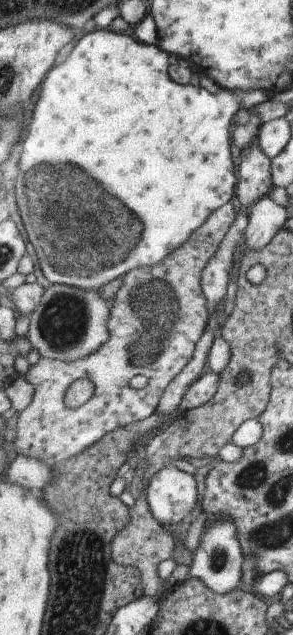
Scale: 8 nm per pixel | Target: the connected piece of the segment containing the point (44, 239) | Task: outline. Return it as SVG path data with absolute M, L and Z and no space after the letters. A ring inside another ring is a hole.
M96 28L95 30L90 30L87 32L74 46L71 50L71 53L67 56L62 63L54 66L53 69L50 69L50 72L46 75L44 82L41 84L41 91L36 94L36 98L34 100L34 111L32 122L29 124L29 128L27 130L27 135L23 140L23 150L21 152L21 157L19 158L19 172L18 176L22 174L22 178L18 178L18 190L22 190L22 194L20 194L20 204L22 204L22 218L24 218L25 228L28 228L27 234L32 244L35 248L38 248L38 252L36 254L39 256L39 264L43 274L46 276L47 280L54 283L60 283L65 285L72 285L75 287L80 287L81 289L92 289L100 291L102 286L106 286L108 282L112 282L114 278L118 278L118 276L126 276L130 274L131 270L136 270L140 267L151 267L152 265L156 265L157 262L164 261L166 257L169 256L170 253L173 253L176 249L181 248L182 245L185 244L186 241L192 237L194 232L197 232L198 229L201 228L202 225L205 224L206 221L209 220L210 216L214 214L221 206L224 206L228 203L228 200L232 200L232 196L234 196L234 192L236 192L236 182L239 182L239 178L236 178L236 166L234 166L234 157L232 156L232 139L230 138L230 124L232 124L232 120L236 120L236 112L240 110L240 108L244 107L245 104L252 106L255 104L260 104L260 102L266 102L266 100L273 100L277 97L276 92L269 90L257 90L250 91L249 93L245 93L240 96L236 96L234 92L229 91L228 89L218 90L216 94L212 94L212 92L208 92L206 88L202 88L202 86L193 86L192 84L180 84L175 80L172 80L168 69L170 68L170 60L168 60L168 53L163 51L159 45L149 45L146 43L140 43L138 40L134 40L132 36L127 36L126 34L119 32L112 32L109 28Z

